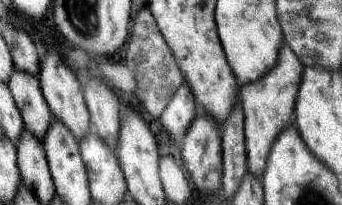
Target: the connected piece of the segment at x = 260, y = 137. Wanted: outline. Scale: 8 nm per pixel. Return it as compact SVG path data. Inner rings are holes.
M287 43L281 45L277 63L257 81L239 87L241 107L245 113L245 149L247 171L259 181L265 171L269 152L277 135L294 123L294 107L302 80L304 65Z

